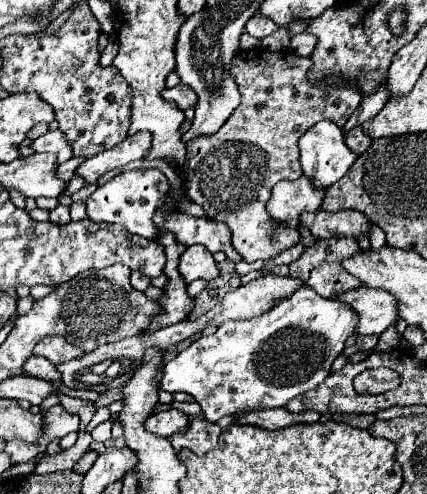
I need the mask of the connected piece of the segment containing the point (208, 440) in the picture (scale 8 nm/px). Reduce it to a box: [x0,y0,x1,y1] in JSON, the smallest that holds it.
[170,420,222,456]

